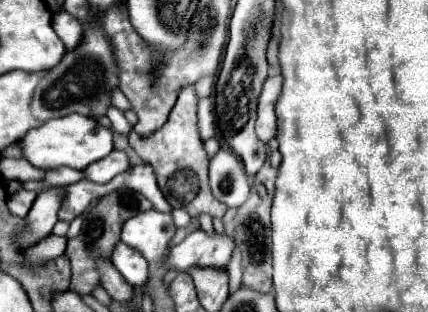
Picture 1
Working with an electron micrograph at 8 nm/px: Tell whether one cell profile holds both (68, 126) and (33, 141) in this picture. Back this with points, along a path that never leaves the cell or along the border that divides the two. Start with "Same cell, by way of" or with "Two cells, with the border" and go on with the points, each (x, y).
Same cell, by way of (50, 131)

